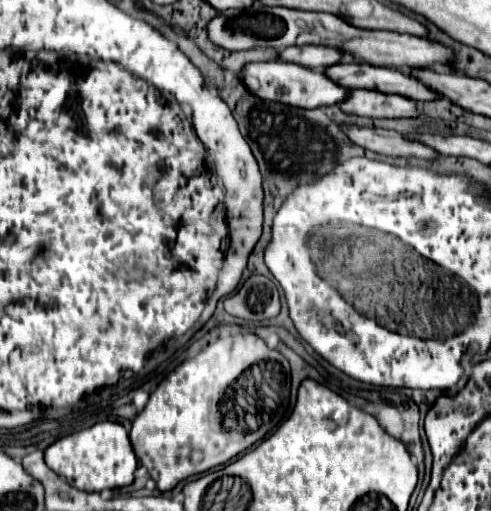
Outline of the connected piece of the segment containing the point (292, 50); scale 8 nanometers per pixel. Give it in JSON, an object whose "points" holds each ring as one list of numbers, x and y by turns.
{"points":[[294,45,294,47,286,47,280,51,282,61,292,61,296,65,304,65,308,69,326,69,334,63,338,63,344,55,338,49,330,49,330,47,320,47,320,45]]}

